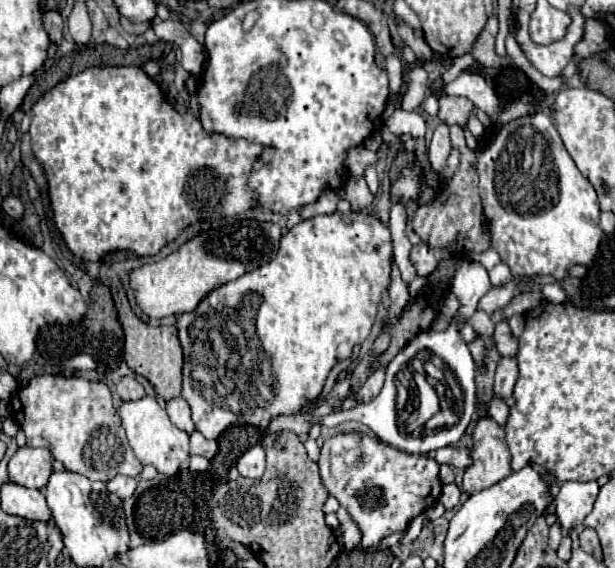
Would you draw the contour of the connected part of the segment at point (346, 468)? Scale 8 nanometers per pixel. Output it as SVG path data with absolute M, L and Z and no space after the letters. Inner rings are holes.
M358 431L338 433L322 445L322 455L318 461L322 483L326 485L330 495L336 497L342 507L348 509L352 521L358 525L358 529L362 533L362 541L360 541L362 549L370 549L370 547L378 545L384 537L388 537L396 531L402 531L416 515L426 511L428 505L440 497L440 487L442 487L440 479L438 479L438 463L434 459L422 457L422 455L400 455L400 451L396 451L376 439L372 439L372 443L380 445L380 453L366 455L366 437L368 437L366 433L358 433ZM366 461L370 461L370 465L374 465L374 473L370 473L370 491L366 491Z

